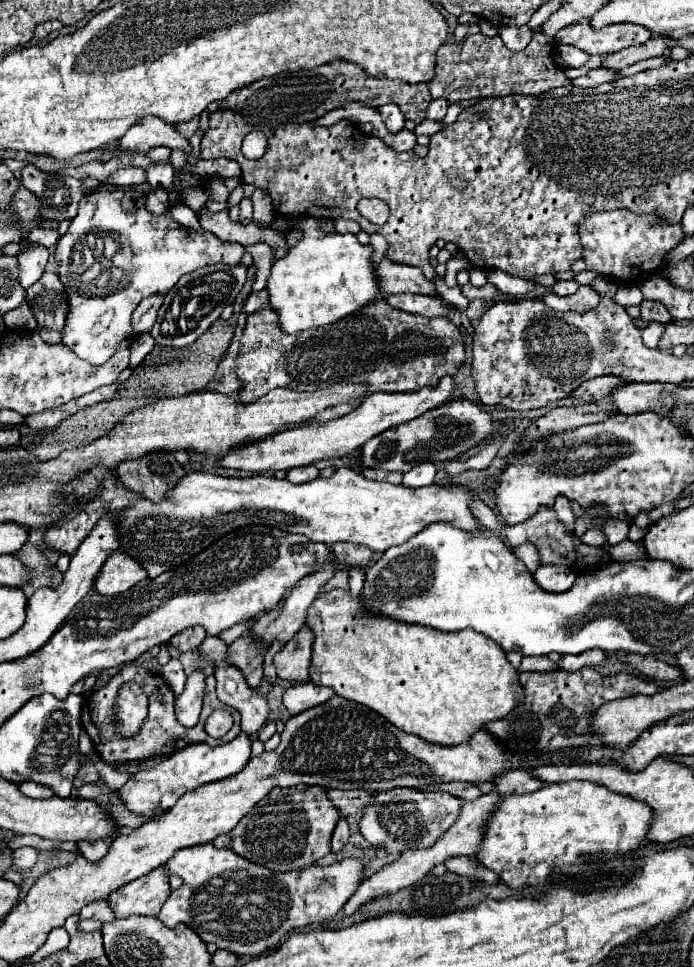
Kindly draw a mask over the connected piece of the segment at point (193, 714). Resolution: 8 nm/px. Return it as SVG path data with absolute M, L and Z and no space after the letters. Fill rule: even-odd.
M196 670L192 676L188 676L184 692L176 698L176 720L182 726L194 726L198 722L204 696L204 678L204 672Z

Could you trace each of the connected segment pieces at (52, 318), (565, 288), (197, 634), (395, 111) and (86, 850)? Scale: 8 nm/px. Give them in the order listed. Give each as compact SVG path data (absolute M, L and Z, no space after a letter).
M54 272L42 274L42 278L26 290L28 306L44 330L62 330L68 316L68 296Z
M564 280L564 282L558 282L552 290L554 290L554 294L558 294L558 296L570 296L570 294L574 294L578 288L580 288L580 284L578 284L576 280Z
M192 626L192 628L186 628L182 632L178 632L170 644L176 648L176 650L182 650L182 652L188 652L188 650L196 650L202 640L206 638L206 630L202 630L202 626Z
M384 104L378 108L378 112L390 134L398 134L404 128L404 116L396 104Z
M78 842L78 848L82 852L82 856L88 860L88 862L100 862L106 852L108 852L108 844L106 842Z

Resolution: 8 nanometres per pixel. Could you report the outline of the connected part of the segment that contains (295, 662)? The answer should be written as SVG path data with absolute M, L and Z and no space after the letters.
M304 624L296 636L274 656L274 666L284 680L308 680L310 654L314 644L314 632Z

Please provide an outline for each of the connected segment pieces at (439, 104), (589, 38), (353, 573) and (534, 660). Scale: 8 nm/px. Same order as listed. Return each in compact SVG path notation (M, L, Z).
M438 98L438 100L432 100L426 108L426 120L436 120L440 122L444 116L446 116L446 108L448 108L448 102L444 98Z
M582 18L576 24L562 28L556 34L556 40L560 44L576 46L588 54L612 54L622 48L644 44L650 36L650 30L636 24L610 24L594 30L590 26L590 18Z
M350 570L348 574L350 574L350 594L358 596L362 590L362 584L364 584L364 572L362 570Z
M532 656L532 658L524 658L520 670L536 670L536 672L550 672L558 668L558 664L554 664L548 656Z

